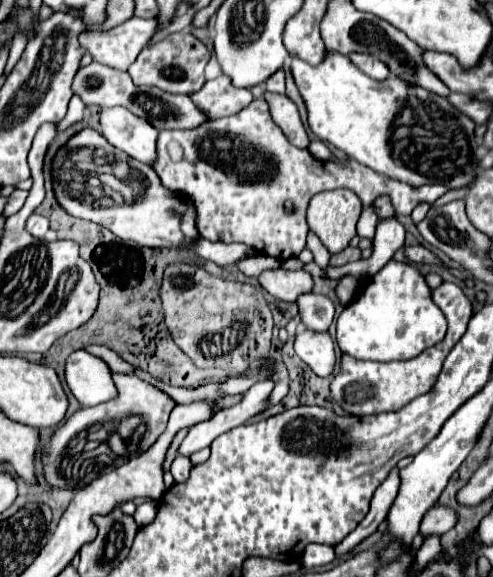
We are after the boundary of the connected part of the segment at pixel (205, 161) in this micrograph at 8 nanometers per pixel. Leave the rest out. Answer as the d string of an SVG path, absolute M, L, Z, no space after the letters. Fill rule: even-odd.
M253 99L231 117L211 119L191 131L159 131L157 157L151 165L163 187L187 199L197 211L197 231L203 239L245 243L263 255L287 261L297 257L307 237L307 205L313 195L347 187L359 195L365 207L375 197L389 195L397 215L411 215L421 203L435 203L449 191L445 185L411 187L385 177L357 161L317 161L307 149L293 147L273 123L265 99ZM291 199L295 213L287 215L283 203Z

